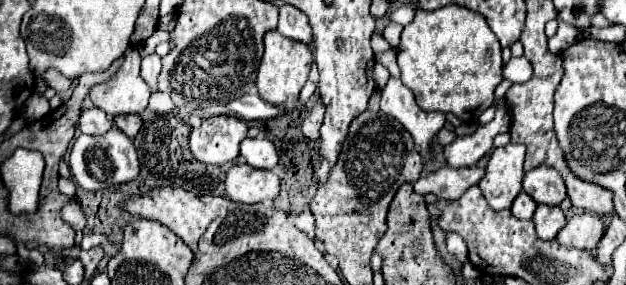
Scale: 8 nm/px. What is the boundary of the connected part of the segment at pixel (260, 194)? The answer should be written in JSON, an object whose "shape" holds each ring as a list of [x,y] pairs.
{"shape":[[[236,164],[226,174],[226,194],[242,204],[274,200],[280,192],[280,180],[272,170],[258,170],[248,164]]]}

